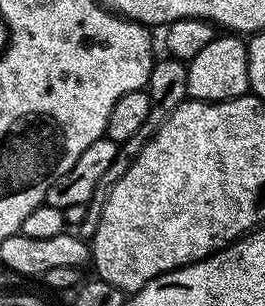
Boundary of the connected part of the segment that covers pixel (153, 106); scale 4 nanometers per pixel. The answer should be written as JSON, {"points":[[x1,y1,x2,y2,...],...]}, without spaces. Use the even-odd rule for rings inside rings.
{"points":[[162,58,155,59,154,65,152,66,152,74,146,83,145,91,150,93,148,122,144,122,144,126,140,126,140,130,136,130,136,134,132,134,132,138,128,138,120,145,118,157,112,162,112,166,108,166,107,172,101,176,100,186,96,186,92,198,86,204,84,222,80,222,76,226,77,235,83,238,93,238,96,234,96,230,100,226,100,217,104,215,104,206,108,203,108,194,112,194,112,186,116,186,116,182,120,182,120,178,124,178,124,174,129,170,130,164,134,161,134,157,140,154,140,150,144,150,144,146,158,133,160,126,164,126,166,119,168,119,180,105,186,103,188,99,187,61,173,58,165,59,166,60,162,60]]}

